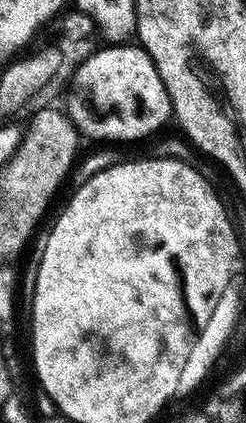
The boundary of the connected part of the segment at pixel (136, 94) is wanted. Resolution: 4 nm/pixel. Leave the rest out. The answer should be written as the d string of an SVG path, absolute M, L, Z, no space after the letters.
M112 43L97 48L80 62L72 77L72 94L66 112L85 138L140 141L173 120L170 95L150 55L139 44Z

